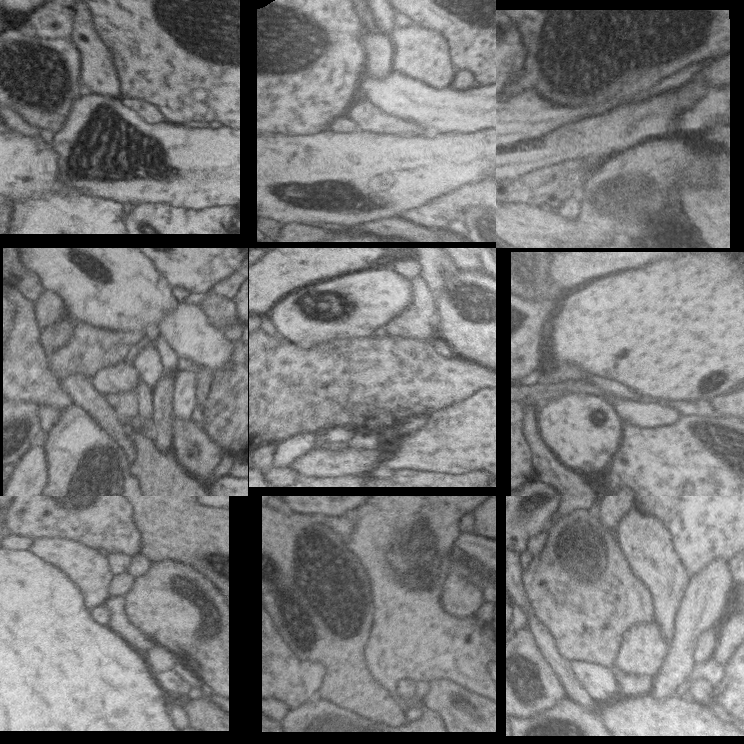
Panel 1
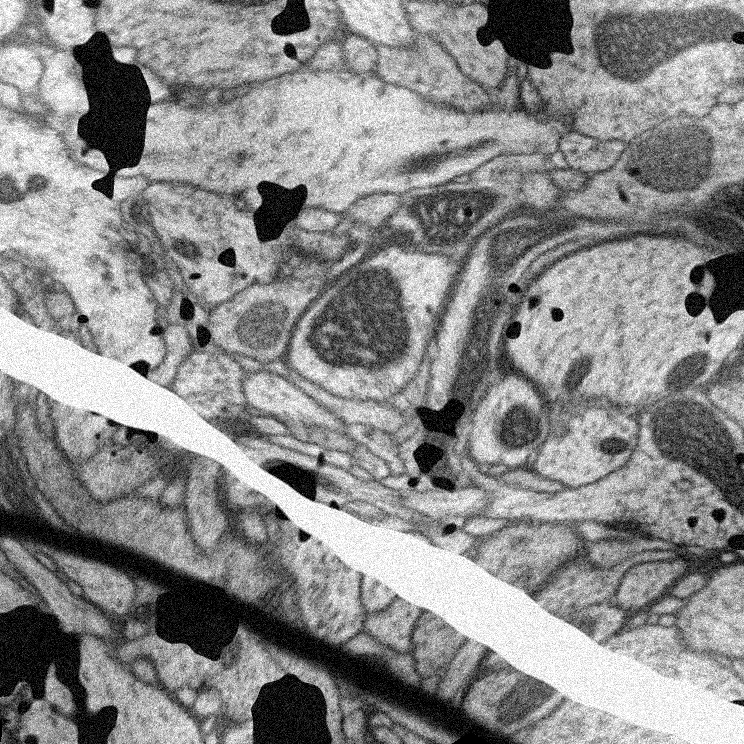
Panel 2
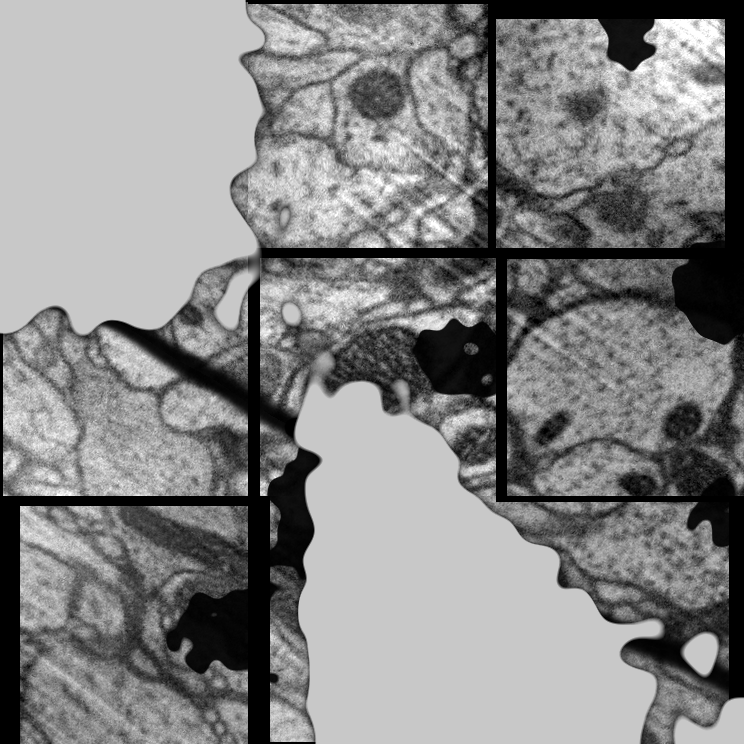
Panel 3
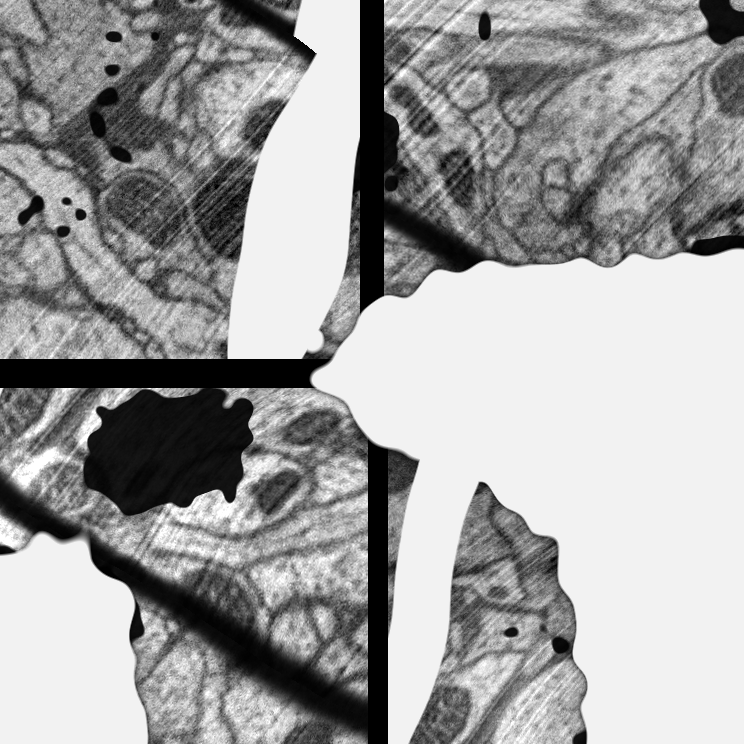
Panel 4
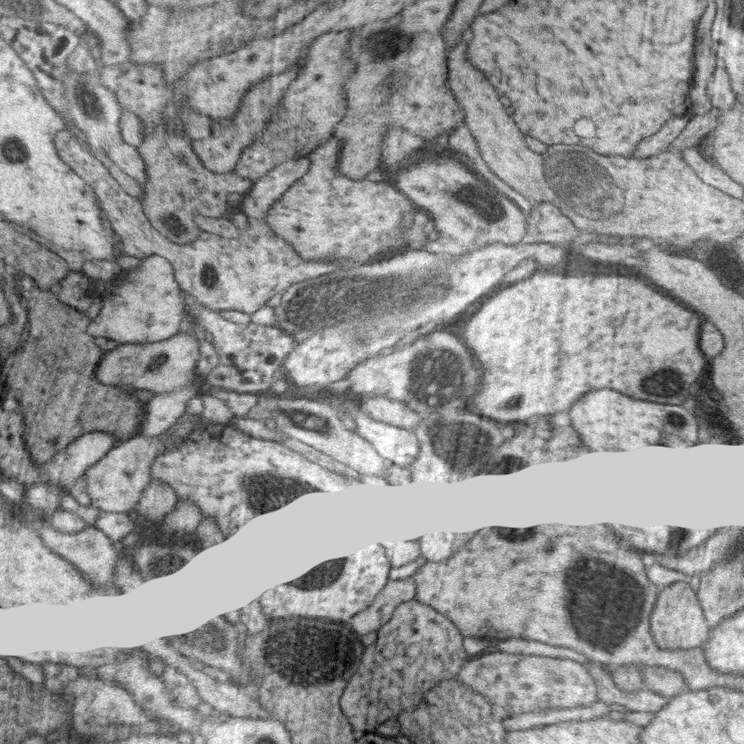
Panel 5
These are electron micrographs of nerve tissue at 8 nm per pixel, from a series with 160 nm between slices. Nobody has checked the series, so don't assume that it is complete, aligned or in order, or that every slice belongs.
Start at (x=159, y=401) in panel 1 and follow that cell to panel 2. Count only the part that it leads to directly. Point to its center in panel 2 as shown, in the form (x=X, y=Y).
(x=180, y=342)

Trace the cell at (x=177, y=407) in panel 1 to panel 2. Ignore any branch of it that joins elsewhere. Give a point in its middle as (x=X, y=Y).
(x=210, y=386)

